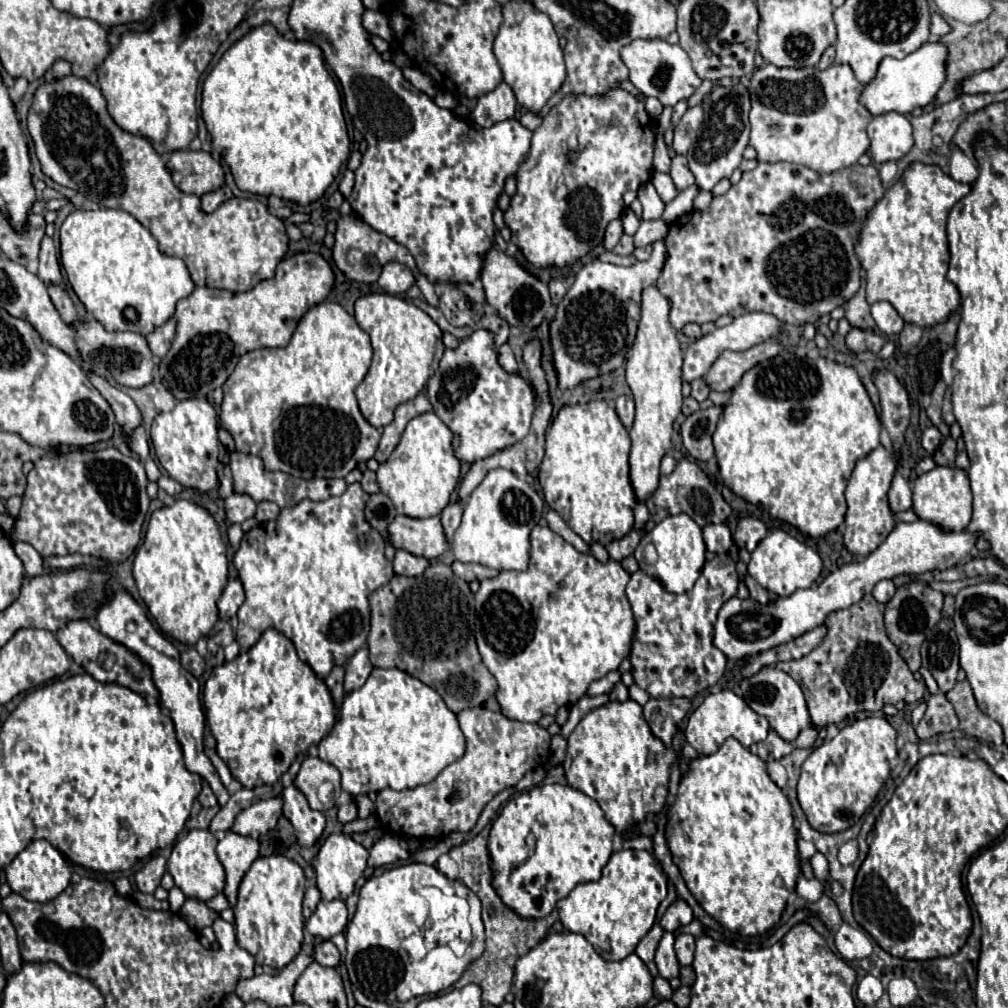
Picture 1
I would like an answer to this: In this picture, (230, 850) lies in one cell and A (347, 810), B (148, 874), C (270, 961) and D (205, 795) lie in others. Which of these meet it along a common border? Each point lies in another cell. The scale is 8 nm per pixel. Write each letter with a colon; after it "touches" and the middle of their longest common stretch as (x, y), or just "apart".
A: apart
B: apart
C: touches (241, 880)
D: apart

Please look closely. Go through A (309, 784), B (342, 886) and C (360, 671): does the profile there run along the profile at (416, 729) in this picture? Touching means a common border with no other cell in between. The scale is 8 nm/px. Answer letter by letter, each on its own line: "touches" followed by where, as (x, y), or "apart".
A: touches (332, 765)
B: apart
C: touches (362, 684)

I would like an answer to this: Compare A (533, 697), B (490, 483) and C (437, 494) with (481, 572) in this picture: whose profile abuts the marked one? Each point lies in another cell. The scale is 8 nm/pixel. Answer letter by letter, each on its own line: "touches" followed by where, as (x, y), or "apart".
A: touches (490, 577)
B: touches (476, 563)
C: apart

